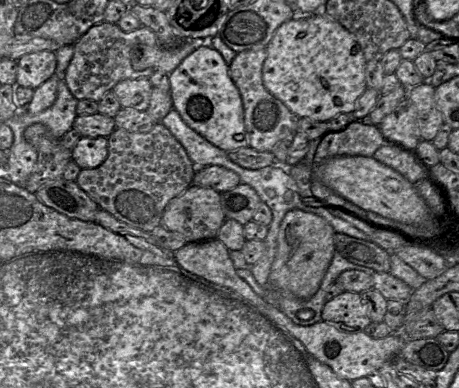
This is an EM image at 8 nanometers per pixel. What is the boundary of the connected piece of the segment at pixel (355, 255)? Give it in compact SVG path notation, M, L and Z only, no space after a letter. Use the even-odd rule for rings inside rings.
M341 233L334 234L335 250L348 261L372 268L377 273L390 272L390 254L372 241Z

